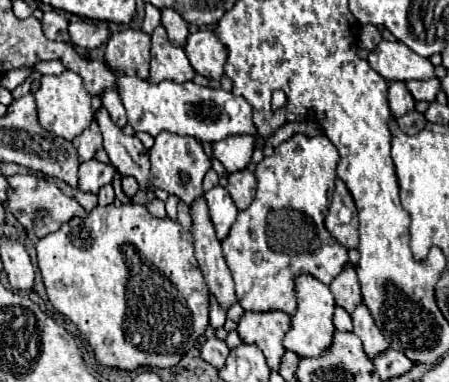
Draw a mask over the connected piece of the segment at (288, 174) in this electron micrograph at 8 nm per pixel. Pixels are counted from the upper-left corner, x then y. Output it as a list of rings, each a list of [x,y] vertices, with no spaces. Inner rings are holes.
[[[301,133],[275,147],[273,155],[263,157],[263,161],[257,163],[253,171],[257,177],[257,195],[245,211],[239,211],[227,239],[221,243],[223,257],[235,279],[237,301],[245,311],[283,311],[293,315],[293,311],[297,311],[297,275],[313,275],[321,283],[329,285],[349,263],[347,249],[341,247],[341,243],[337,243],[337,239],[325,229],[325,217],[335,189],[337,163],[339,151],[327,137],[307,137]]]

